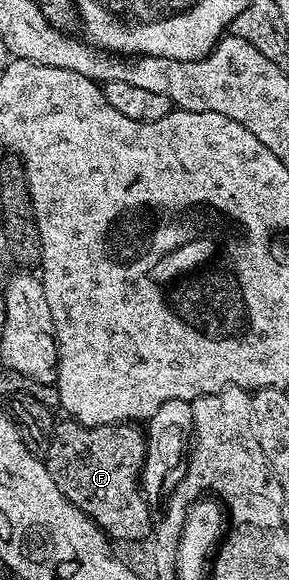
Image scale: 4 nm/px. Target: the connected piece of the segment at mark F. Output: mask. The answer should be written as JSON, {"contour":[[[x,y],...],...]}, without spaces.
{"contour":[[[61,419],[55,423],[44,459],[60,492],[110,539],[116,542],[147,541],[153,535],[154,517],[150,514],[151,505],[141,492],[141,465],[132,464],[131,456],[122,454],[118,447],[126,442],[126,430],[125,425],[86,428],[72,419]]]}

